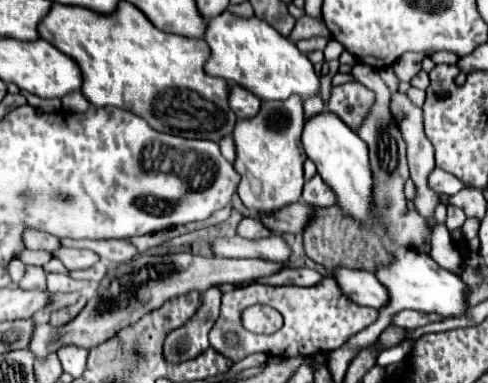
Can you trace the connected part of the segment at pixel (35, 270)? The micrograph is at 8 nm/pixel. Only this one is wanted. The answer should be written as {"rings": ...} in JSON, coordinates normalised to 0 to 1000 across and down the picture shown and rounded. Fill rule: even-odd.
{"rings":[[[57,695],[53,721],[41,736],[41,747],[57,757],[94,757],[94,710],[78,695]]]}

